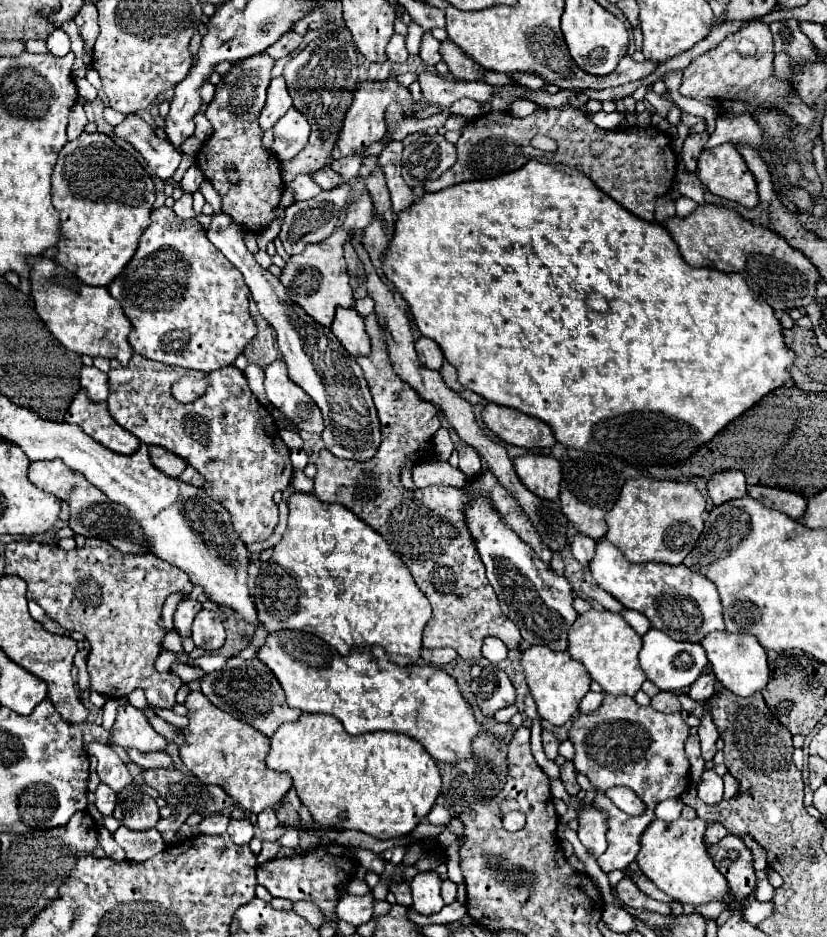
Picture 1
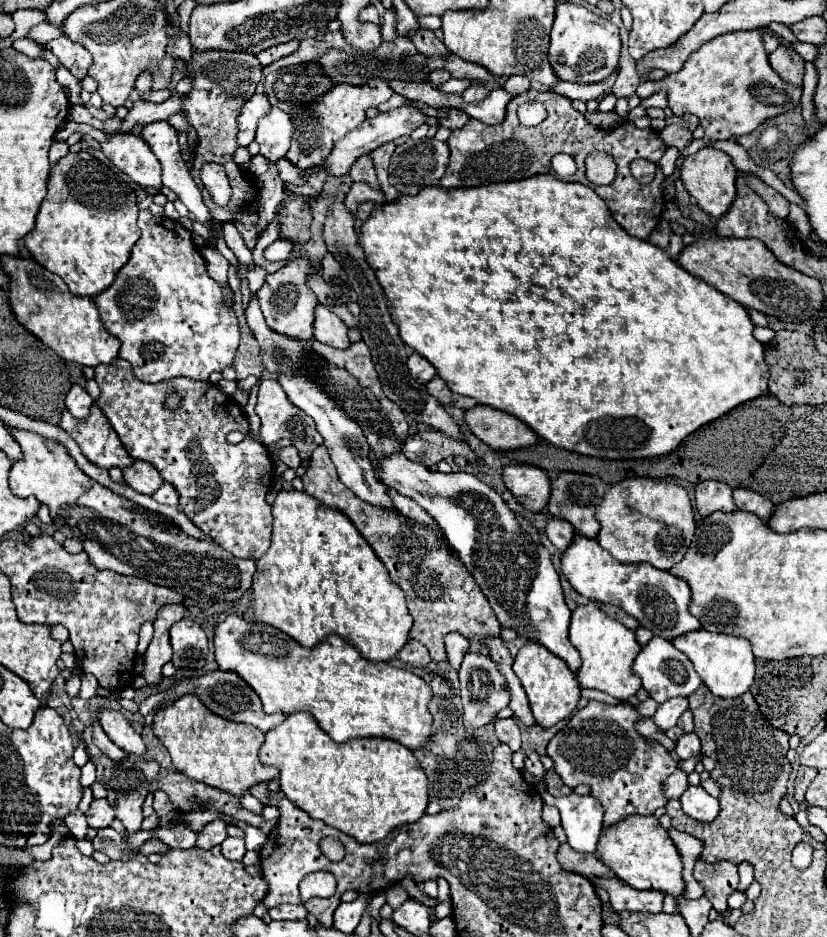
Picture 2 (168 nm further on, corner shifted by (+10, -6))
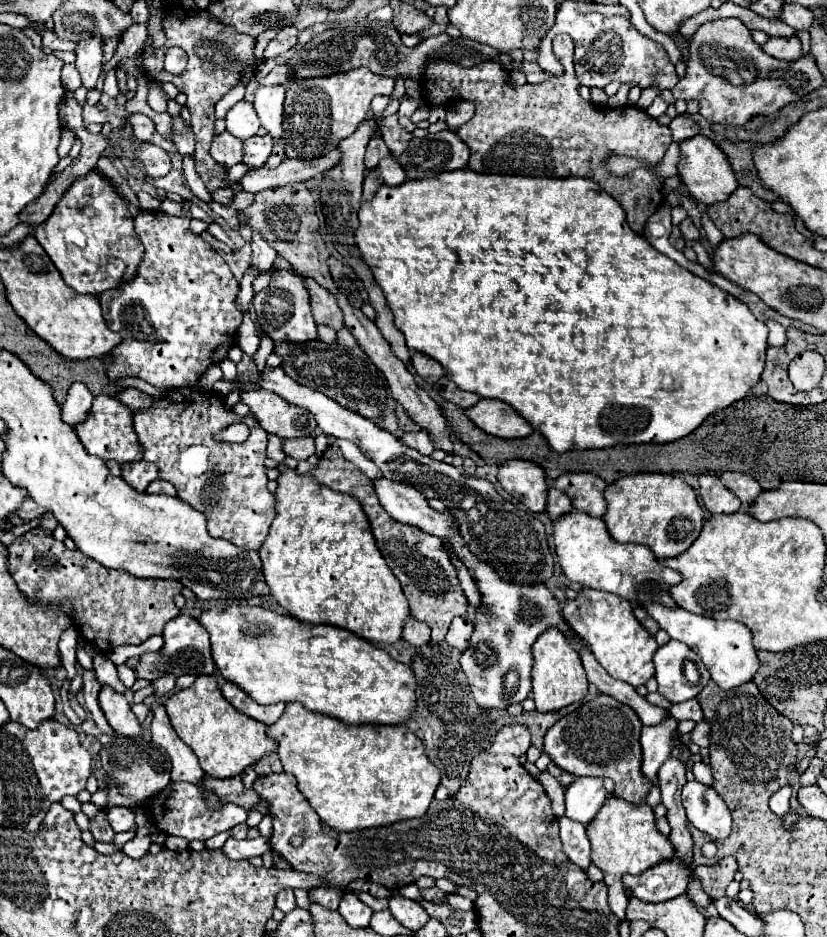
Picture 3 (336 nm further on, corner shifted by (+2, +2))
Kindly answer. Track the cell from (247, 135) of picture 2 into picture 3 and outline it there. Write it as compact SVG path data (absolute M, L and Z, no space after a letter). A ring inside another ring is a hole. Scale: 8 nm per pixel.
M240 101L226 113L226 131L230 131L230 135L238 137L240 141L246 141L248 137L256 135L258 129L260 121L256 117L252 103Z

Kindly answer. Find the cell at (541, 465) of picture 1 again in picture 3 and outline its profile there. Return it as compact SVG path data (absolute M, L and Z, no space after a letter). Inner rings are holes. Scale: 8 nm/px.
M508 461L498 467L498 481L506 493L522 501L528 511L542 513L546 509L548 483L544 471L530 461Z

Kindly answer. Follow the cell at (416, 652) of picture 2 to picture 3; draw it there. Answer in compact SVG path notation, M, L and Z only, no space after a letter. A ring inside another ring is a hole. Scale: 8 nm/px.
M408 617L404 621L404 631L402 631L402 637L414 645L414 647L420 647L420 645L426 645L430 641L430 627L424 623L424 621L418 621L416 617Z

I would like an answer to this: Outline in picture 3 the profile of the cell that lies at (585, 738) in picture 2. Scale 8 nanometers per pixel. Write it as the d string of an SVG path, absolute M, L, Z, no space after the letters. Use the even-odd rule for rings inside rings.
M598 695L548 729L544 735L544 753L548 753L560 769L576 777L610 777L616 797L630 803L646 803L646 793L652 785L640 771L640 729L642 723L628 705L622 705L610 695Z

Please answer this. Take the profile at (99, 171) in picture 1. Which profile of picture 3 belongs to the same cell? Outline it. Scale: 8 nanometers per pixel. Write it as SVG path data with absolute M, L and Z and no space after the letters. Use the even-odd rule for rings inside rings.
M96 169L66 191L54 213L34 229L34 237L40 241L68 287L76 293L96 297L132 281L144 257L144 245L134 233L134 221L126 199L122 199Z

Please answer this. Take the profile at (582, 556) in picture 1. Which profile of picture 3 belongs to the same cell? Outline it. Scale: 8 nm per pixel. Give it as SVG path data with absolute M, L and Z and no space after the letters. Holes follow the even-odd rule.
M548 487L548 497L546 497L546 513L548 513L548 517L558 519L560 515L568 513L570 509L572 509L570 499L562 491L558 491L554 487Z

